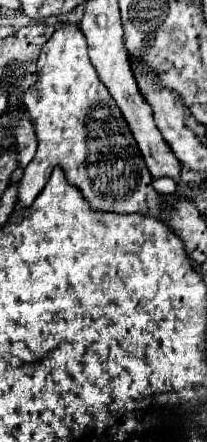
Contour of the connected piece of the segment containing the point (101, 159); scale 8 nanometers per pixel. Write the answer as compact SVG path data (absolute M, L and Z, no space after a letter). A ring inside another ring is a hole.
M66 24L64 28L58 28L52 34L50 42L42 46L42 52L38 58L38 82L34 84L34 88L26 92L26 96L22 96L22 102L30 114L30 122L34 124L36 138L38 138L36 156L24 168L24 176L18 182L18 202L22 206L30 206L34 202L34 198L42 192L44 184L48 182L52 168L60 166L64 168L68 182L78 186L82 194L88 198L90 206L94 206L96 210L110 210L110 212L122 212L122 214L140 212L140 214L150 214L154 218L164 218L160 198L156 190L152 188L152 176L142 160L136 140L120 108L112 100L108 88L102 86L102 82L98 80L98 74L86 52L84 34L76 24Z

